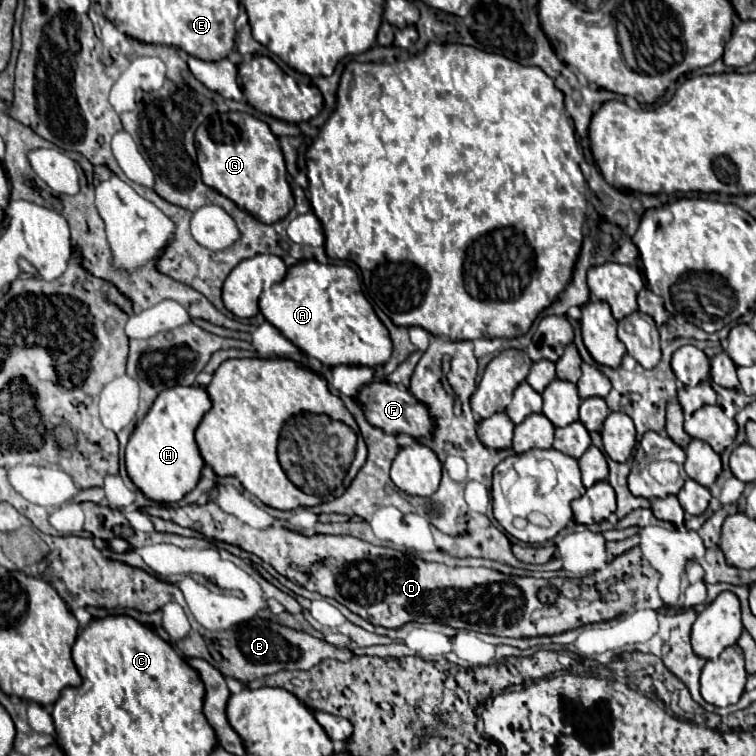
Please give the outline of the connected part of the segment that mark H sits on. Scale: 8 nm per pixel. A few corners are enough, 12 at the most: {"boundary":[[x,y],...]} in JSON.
{"boundary":[[205,387],[161,391],[125,467],[145,497],[175,503],[205,461],[193,433]]}

